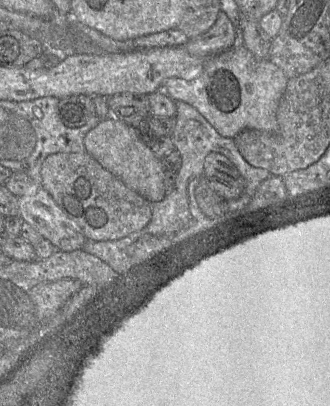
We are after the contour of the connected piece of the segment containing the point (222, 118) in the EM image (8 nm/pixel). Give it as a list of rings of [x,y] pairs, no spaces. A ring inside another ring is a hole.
[[[239,34],[237,42],[232,47],[207,59],[199,76],[190,80],[169,78],[163,83],[161,90],[174,101],[183,101],[196,108],[221,136],[234,138],[247,129],[277,132],[277,109],[288,80],[282,69],[269,58],[260,59],[252,54],[241,41]]]

